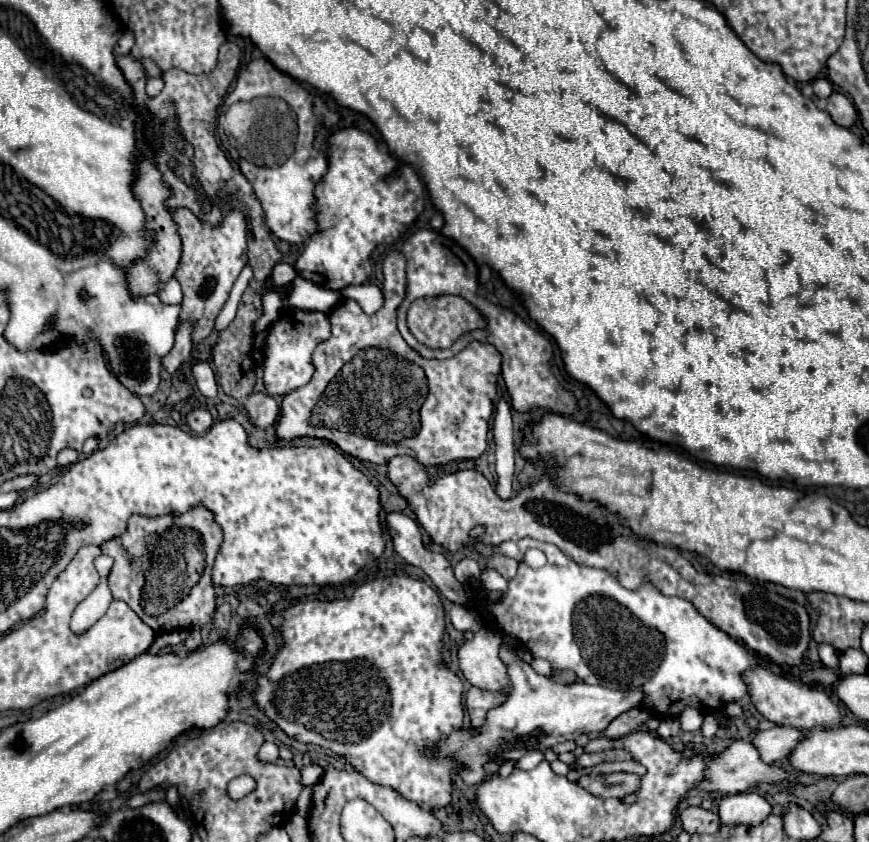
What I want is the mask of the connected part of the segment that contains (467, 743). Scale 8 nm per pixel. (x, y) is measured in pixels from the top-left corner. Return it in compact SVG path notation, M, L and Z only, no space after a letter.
M500 646L500 660L508 668L512 684L508 700L488 712L486 728L482 728L478 736L474 730L470 730L470 740L446 740L440 744L442 756L452 756L458 766L464 766L464 770L458 772L468 784L482 782L486 778L484 766L494 758L518 760L528 750L552 748L554 744L576 740L580 734L594 736L602 732L616 716L638 708L644 702L644 692L620 692L604 686L588 686L584 682L570 686L556 684L552 678L536 674L532 666L520 660L508 646Z

